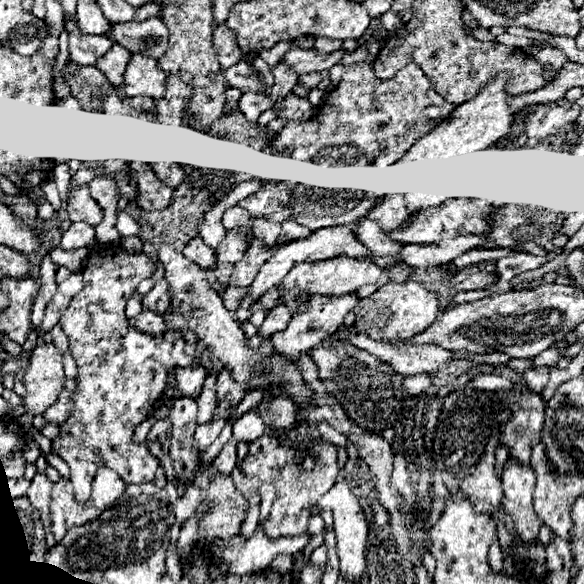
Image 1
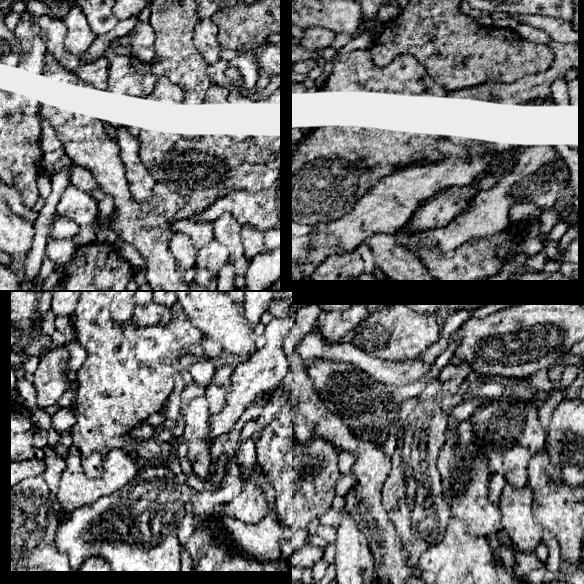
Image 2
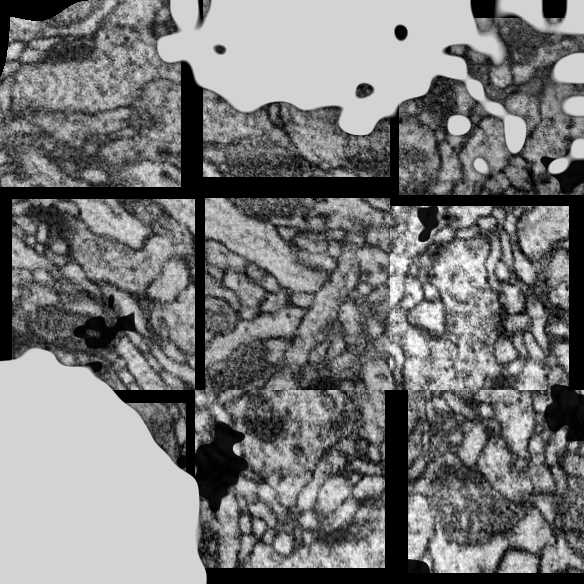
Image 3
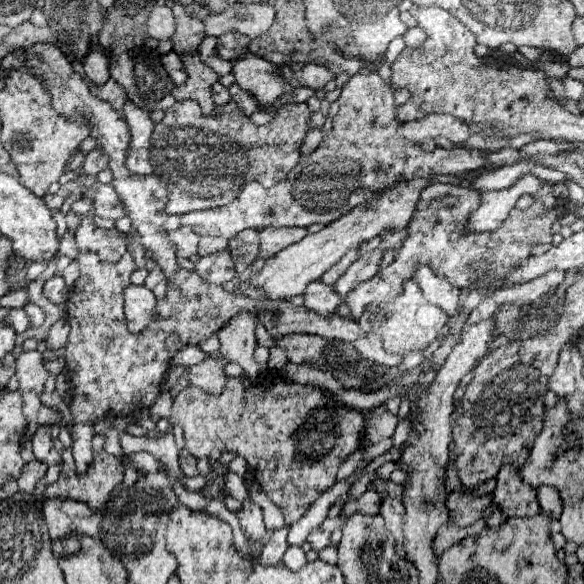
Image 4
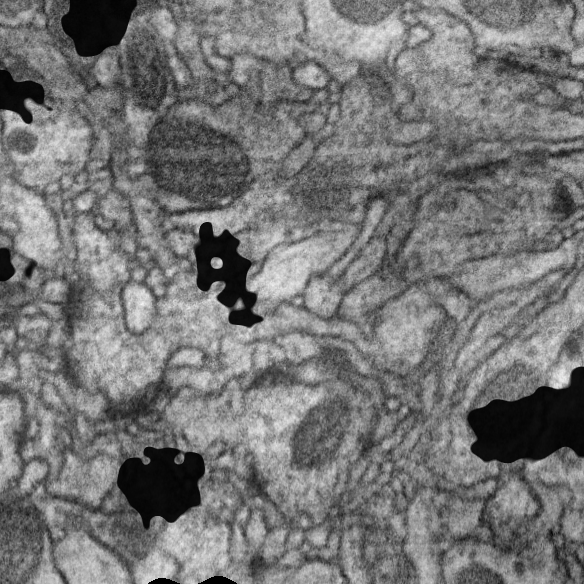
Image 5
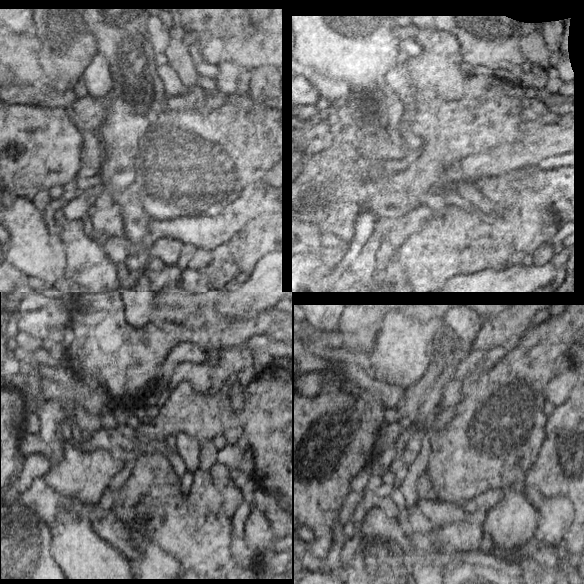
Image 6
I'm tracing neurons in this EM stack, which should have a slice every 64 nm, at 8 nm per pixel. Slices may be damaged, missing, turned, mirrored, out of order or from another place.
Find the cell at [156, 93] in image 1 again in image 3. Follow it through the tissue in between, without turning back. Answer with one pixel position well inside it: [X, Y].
[450, 104]

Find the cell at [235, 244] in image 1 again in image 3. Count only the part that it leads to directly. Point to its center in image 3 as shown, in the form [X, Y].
[374, 265]

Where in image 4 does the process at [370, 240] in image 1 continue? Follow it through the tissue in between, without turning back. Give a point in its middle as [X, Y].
[438, 292]

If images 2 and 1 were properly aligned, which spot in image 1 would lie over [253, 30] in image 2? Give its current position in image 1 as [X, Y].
[267, 33]

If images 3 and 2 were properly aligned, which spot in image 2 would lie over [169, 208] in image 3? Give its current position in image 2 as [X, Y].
[418, 209]

